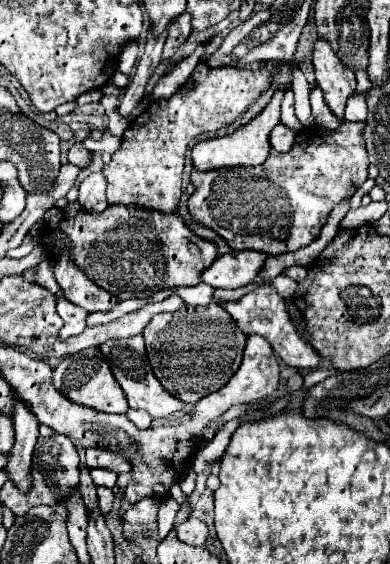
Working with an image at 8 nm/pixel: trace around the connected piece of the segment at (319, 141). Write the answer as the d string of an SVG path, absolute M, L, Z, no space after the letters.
M343 120L337 130L325 130L321 126L303 128L289 152L279 154L271 150L271 156L255 168L219 168L219 172L191 172L195 192L189 198L189 214L193 222L211 228L233 250L259 250L269 256L299 250L311 244L325 226L333 206L345 196L353 196L355 190L367 180L369 158L363 142L363 122Z

